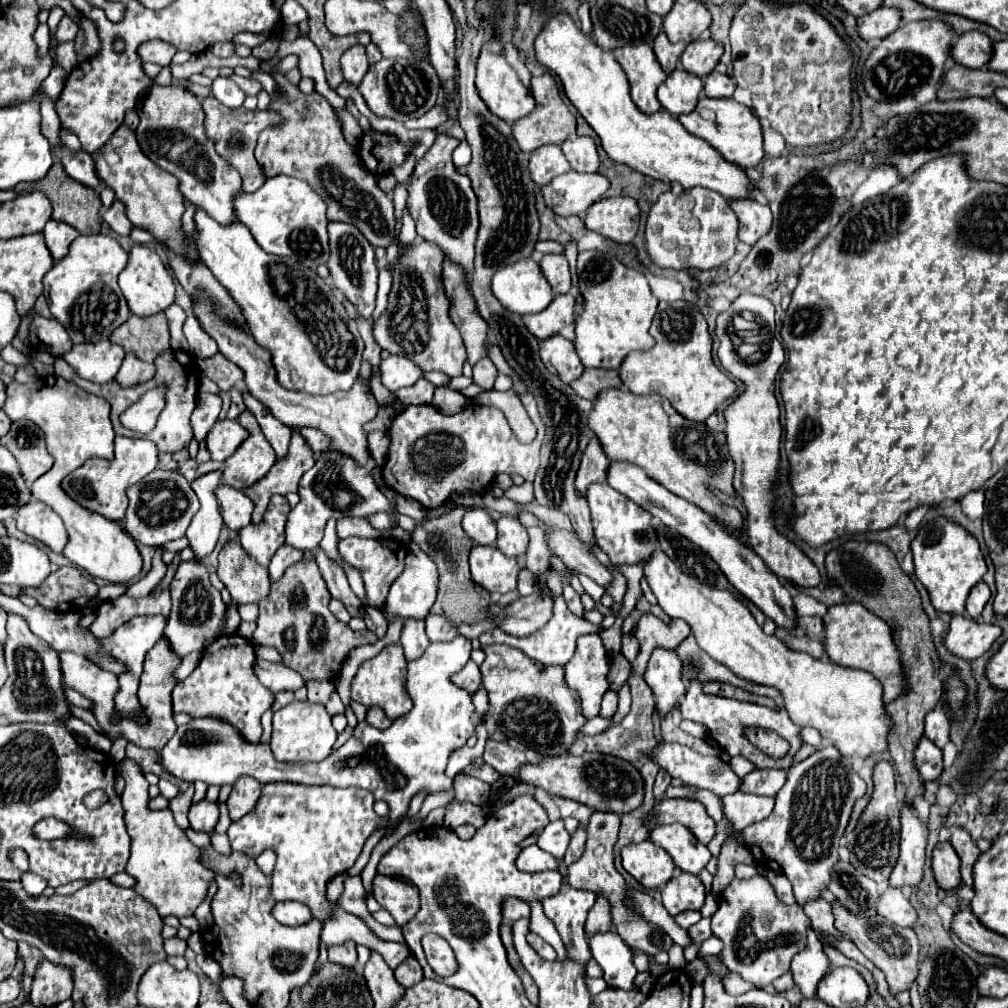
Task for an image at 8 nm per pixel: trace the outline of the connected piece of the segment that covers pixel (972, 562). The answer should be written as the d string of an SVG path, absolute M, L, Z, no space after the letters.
M935 517L917 531L911 541L911 553L915 561L915 575L929 591L933 607L951 615L963 613L971 587L977 585L987 573L987 563L979 549L979 541L955 521Z

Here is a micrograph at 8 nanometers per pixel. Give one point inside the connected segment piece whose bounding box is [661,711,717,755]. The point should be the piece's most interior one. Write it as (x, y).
(671, 734)

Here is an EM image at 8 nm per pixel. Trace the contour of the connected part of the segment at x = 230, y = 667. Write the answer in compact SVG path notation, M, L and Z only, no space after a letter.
M221 635L205 651L197 669L173 689L173 711L185 711L191 717L221 717L241 731L245 739L257 743L261 739L261 715L273 705L273 693L265 689L255 671L255 649L239 635Z

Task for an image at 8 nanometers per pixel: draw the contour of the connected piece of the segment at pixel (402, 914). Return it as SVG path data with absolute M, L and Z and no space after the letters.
M377 873L373 879L373 897L383 909L393 915L399 927L403 927L409 919L413 919L413 915L417 915L417 887L413 887L413 883L409 883L407 879L395 879Z

